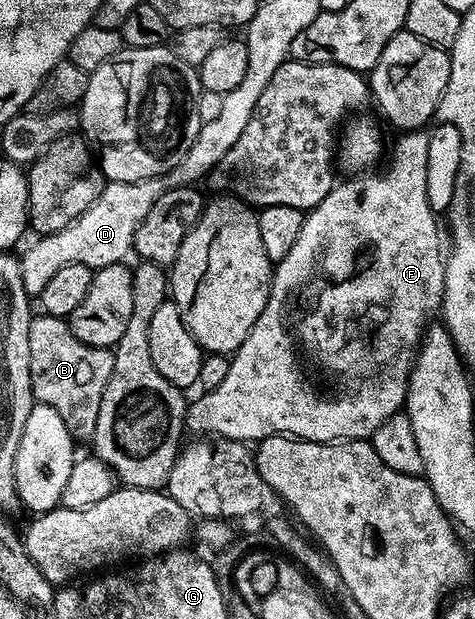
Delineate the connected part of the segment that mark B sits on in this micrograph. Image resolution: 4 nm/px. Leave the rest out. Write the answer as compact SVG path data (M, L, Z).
M34 316L30 320L29 334L27 335L34 402L38 405L55 407L55 411L59 411L63 423L67 423L67 431L71 436L78 442L88 442L95 435L95 423L99 423L99 403L103 399L107 379L111 379L113 350L112 348L96 349L83 343L70 331L69 322L64 317L40 316Z

